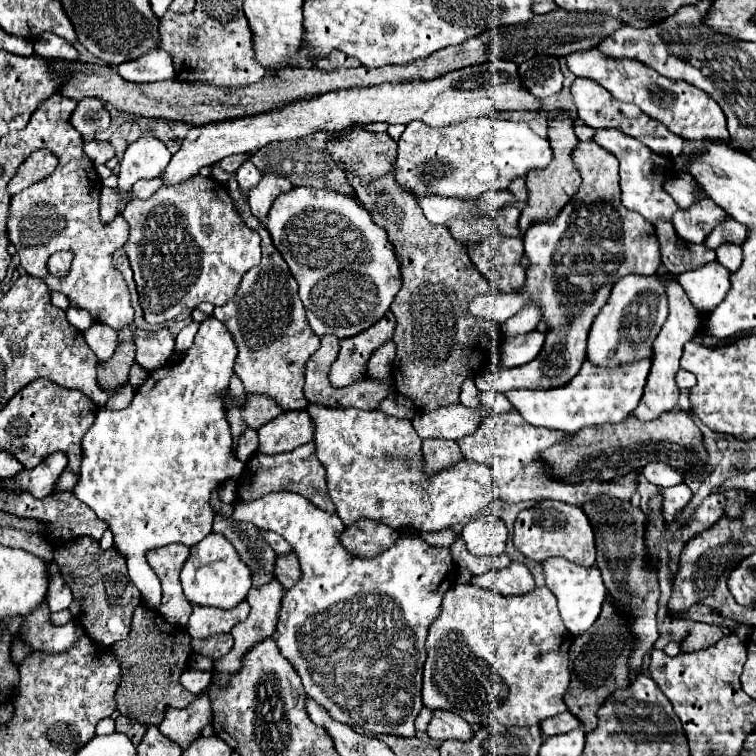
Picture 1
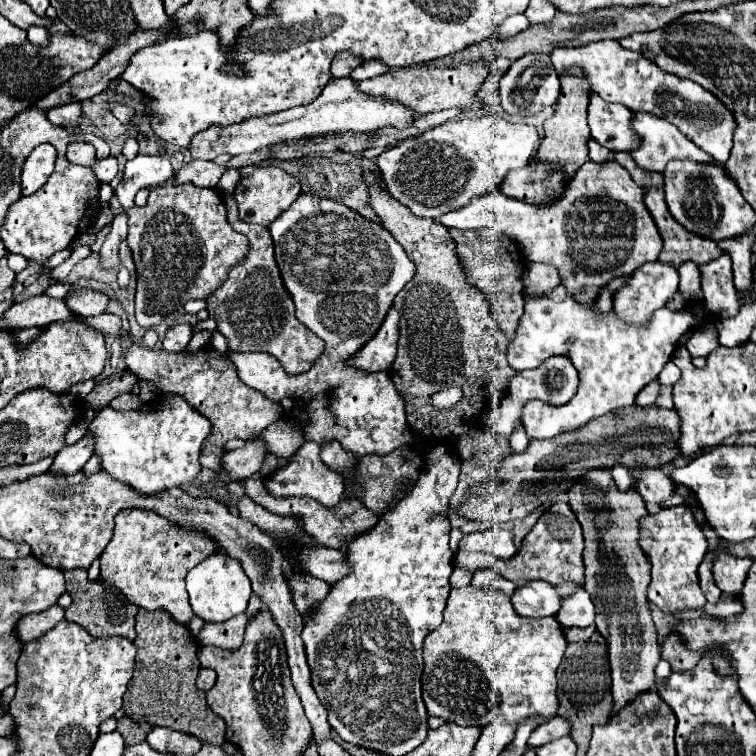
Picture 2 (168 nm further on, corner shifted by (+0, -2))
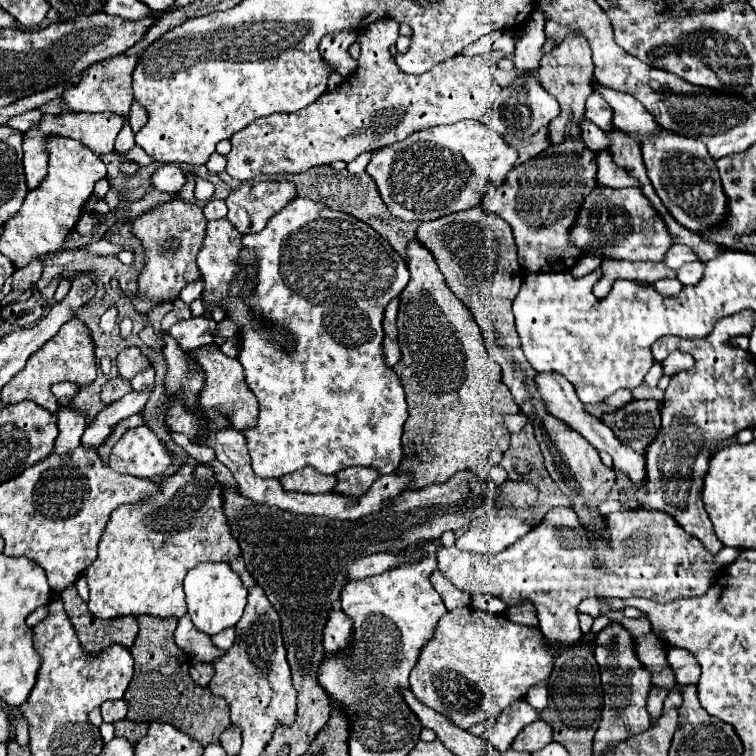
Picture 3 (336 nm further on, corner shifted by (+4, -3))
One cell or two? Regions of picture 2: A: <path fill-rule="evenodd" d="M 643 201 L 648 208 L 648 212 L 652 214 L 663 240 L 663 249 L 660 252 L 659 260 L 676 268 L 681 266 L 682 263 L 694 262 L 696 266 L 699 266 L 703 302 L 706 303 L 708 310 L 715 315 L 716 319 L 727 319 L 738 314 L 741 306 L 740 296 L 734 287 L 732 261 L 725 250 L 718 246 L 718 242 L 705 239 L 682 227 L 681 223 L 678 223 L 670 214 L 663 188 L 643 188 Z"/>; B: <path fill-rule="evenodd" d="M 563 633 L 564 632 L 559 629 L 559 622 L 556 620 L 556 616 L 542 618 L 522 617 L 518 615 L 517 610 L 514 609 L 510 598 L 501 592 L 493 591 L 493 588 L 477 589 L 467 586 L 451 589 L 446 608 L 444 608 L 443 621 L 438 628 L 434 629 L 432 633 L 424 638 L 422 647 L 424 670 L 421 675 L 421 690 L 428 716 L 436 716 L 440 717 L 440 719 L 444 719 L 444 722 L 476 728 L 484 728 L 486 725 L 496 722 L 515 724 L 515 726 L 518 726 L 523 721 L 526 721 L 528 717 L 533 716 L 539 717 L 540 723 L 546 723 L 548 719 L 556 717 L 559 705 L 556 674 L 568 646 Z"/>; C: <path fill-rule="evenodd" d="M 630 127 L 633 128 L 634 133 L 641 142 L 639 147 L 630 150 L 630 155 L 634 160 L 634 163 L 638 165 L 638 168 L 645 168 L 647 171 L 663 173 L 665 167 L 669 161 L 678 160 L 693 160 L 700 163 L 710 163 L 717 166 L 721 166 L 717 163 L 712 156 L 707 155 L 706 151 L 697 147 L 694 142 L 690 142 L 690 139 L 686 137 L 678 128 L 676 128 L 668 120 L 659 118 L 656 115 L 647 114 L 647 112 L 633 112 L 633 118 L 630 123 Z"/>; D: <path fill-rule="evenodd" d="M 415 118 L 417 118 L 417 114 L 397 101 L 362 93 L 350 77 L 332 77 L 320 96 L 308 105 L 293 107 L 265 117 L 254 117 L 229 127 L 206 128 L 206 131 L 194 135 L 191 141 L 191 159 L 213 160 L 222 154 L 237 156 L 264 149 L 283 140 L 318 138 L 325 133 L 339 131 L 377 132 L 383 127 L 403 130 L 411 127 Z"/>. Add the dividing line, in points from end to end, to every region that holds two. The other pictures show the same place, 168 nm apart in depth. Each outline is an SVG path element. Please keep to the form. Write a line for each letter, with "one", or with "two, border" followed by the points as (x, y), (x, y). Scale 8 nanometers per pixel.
A: two, border (725, 253), (712, 259), (699, 266)
B: one
C: one
D: one

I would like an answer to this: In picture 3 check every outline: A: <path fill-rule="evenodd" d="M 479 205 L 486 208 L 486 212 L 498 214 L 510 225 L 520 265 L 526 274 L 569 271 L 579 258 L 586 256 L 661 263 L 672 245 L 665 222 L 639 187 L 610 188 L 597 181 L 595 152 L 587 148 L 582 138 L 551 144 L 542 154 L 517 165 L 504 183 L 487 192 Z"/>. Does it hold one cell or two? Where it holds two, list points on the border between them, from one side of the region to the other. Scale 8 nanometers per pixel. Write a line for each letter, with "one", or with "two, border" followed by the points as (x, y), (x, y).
A: two, border (598, 182), (579, 205), (573, 222), (566, 233), (567, 240), (580, 252), (581, 257)

